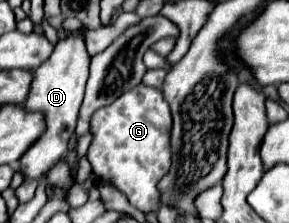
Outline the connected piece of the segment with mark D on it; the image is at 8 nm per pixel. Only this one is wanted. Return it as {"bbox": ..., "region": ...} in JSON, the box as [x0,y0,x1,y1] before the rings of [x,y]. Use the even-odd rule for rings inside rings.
{"bbox":[18,35,90,181],"region":[[[68,35],[68,39],[58,41],[54,47],[54,53],[48,61],[44,61],[34,71],[34,81],[28,93],[28,99],[24,103],[26,111],[38,111],[46,119],[46,131],[30,145],[30,149],[20,157],[18,173],[24,175],[26,181],[36,181],[48,175],[48,171],[60,163],[64,153],[68,151],[68,141],[76,127],[76,115],[80,109],[80,103],[84,99],[84,85],[88,79],[88,63],[90,55],[84,47],[84,39],[80,35]]]}

